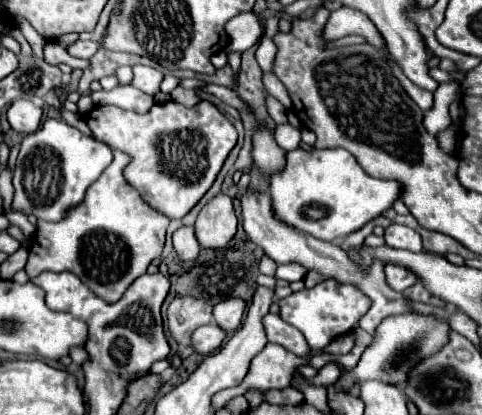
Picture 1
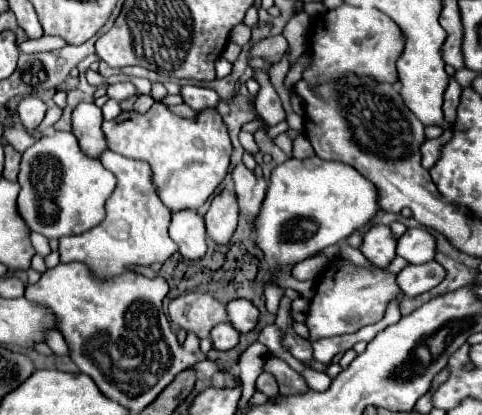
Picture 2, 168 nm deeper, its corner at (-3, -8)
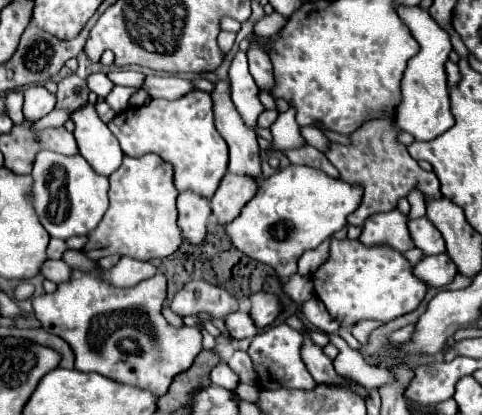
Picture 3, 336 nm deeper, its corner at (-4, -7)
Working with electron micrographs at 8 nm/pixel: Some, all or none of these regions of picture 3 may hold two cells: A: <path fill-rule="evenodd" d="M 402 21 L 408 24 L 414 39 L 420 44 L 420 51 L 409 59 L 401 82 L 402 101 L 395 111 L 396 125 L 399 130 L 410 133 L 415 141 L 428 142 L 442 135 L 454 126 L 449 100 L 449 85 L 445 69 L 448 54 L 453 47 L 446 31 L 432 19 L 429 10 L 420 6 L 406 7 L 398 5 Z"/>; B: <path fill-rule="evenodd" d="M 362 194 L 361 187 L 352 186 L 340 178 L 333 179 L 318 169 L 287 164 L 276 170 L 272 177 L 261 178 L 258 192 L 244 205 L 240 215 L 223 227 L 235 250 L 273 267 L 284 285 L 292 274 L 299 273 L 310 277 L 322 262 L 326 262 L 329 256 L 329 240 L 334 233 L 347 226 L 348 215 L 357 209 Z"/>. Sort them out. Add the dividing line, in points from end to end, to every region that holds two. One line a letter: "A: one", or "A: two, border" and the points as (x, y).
A: one
B: two, border (328, 240), (325, 239), (314, 248), (308, 249), (297, 260), (297, 272)

